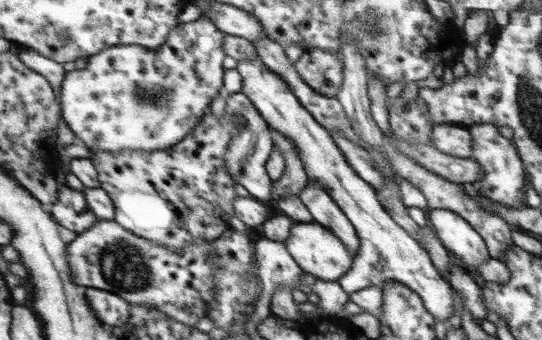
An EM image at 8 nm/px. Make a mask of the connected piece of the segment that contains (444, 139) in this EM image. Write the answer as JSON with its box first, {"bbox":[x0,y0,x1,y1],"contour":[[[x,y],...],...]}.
{"bbox":[432,125,474,158],"contour":[[[437,125],[434,128],[432,145],[445,154],[470,158],[474,153],[474,136],[465,125]]]}

